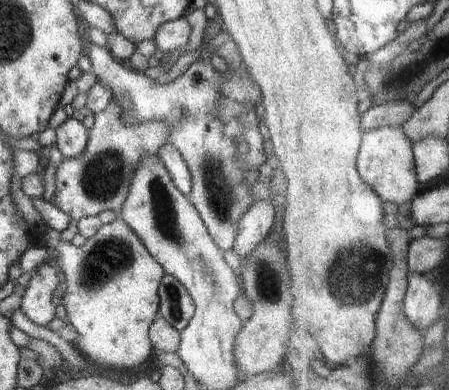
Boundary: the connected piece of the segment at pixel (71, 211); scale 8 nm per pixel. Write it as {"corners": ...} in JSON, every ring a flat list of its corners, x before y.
{"corners":[[114,107,98,113,95,116,94,127,89,129,88,145,86,145,84,153,74,159,64,158,64,161,56,169,56,198,52,202,53,205,74,221,79,221,84,217,98,216,105,210,119,213,120,209,124,207,124,201,128,199,130,185,132,185,132,179,134,179,140,159,144,159,144,157,160,159,158,151,166,144,168,135,170,135,170,129,166,129,164,121,126,123]]}

